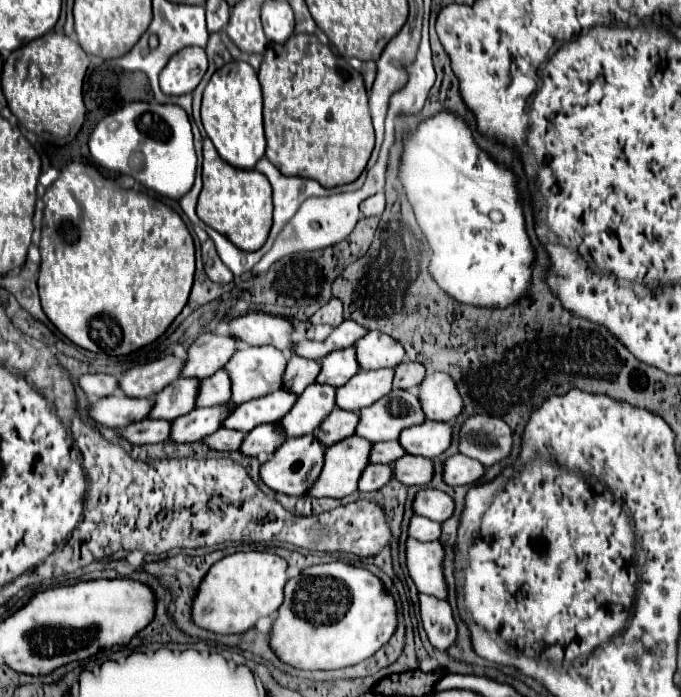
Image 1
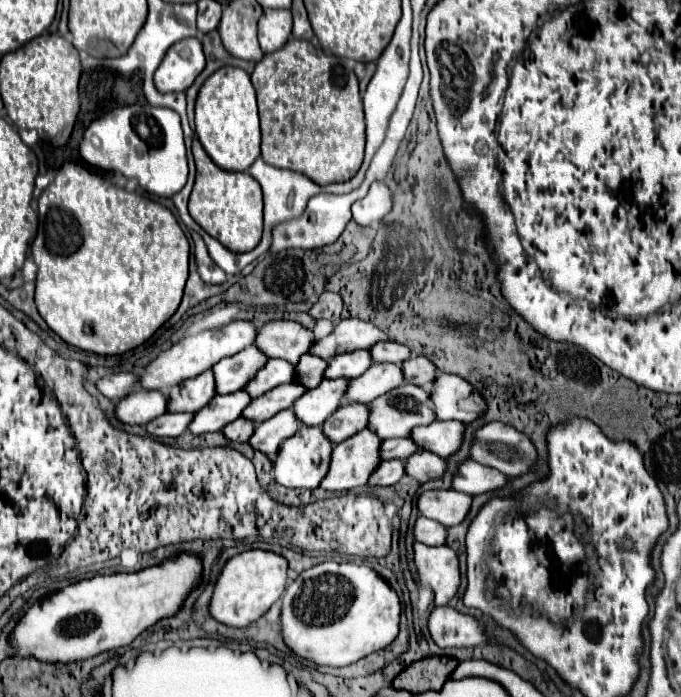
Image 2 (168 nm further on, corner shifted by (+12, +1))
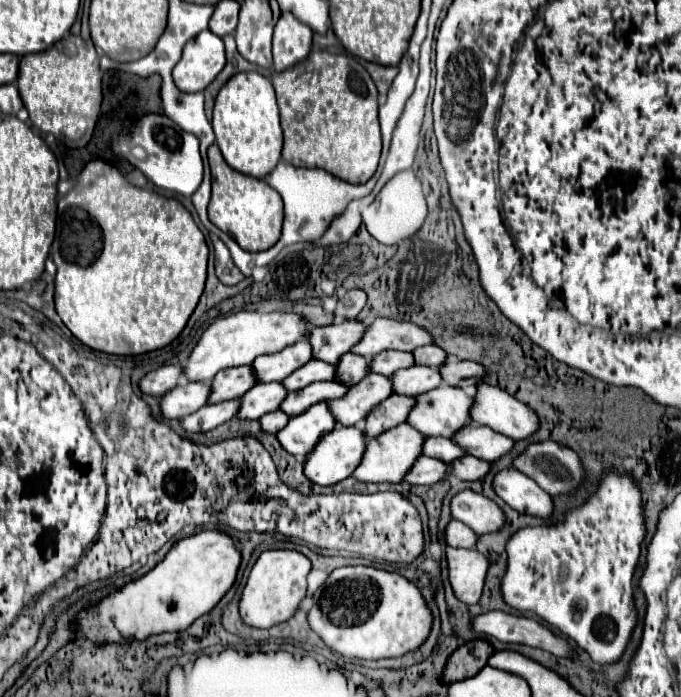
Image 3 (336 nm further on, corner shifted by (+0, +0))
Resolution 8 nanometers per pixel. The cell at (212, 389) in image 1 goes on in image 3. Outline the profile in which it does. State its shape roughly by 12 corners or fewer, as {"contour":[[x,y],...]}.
{"contour":[[302,339],[250,367],[256,383],[288,377],[310,361],[312,347]]}

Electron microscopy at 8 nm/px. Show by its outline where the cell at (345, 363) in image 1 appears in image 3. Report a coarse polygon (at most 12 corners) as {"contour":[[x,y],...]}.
{"contour":[[382,351],[368,363],[370,373],[392,375],[412,365],[412,353]]}

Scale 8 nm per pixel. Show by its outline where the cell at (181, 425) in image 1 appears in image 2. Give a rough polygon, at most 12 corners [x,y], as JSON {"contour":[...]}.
{"contour":[[246,390],[216,396],[192,420],[192,434],[218,432],[252,402]]}

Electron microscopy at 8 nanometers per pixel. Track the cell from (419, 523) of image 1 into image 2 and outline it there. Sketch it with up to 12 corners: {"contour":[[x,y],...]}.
{"contour":[[418,516],[414,536],[422,544],[442,546],[448,528]]}

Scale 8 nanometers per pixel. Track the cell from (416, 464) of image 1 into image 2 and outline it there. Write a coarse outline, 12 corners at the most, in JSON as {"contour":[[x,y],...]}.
{"contour":[[428,450],[406,460],[408,476],[438,480],[448,462]]}

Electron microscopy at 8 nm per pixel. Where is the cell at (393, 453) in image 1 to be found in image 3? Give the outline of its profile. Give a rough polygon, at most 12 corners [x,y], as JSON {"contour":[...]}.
{"contour":[[428,437],[424,453],[450,463],[466,455],[452,439]]}

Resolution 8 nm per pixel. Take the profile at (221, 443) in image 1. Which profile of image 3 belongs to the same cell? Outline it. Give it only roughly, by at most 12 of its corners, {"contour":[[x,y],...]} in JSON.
{"contour":[[272,411],[258,419],[264,433],[278,433],[288,415]]}

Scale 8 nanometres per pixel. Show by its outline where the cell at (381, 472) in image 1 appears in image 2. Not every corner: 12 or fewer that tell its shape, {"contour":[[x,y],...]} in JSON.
{"contour":[[384,460],[370,486],[394,486],[406,476],[404,460]]}

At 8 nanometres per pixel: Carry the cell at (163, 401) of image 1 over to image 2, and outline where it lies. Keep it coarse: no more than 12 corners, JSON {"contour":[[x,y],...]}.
{"contour":[[214,372],[168,392],[168,412],[198,412],[216,396]]}

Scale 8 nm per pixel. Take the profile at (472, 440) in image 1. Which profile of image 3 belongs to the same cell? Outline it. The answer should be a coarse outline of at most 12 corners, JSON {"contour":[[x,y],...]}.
{"contour":[[554,441],[530,443],[514,467],[546,493],[584,479],[580,457]]}

